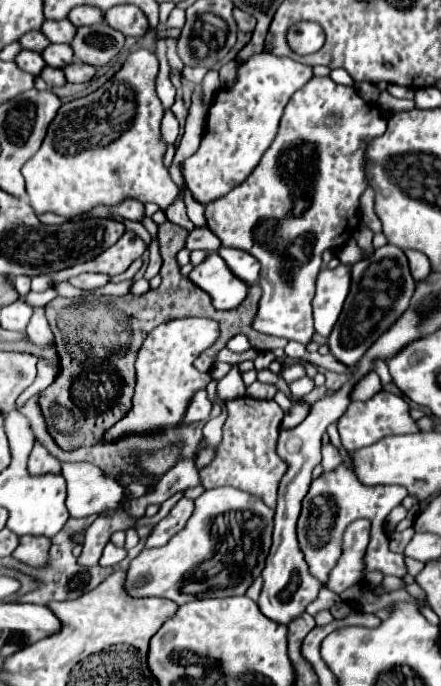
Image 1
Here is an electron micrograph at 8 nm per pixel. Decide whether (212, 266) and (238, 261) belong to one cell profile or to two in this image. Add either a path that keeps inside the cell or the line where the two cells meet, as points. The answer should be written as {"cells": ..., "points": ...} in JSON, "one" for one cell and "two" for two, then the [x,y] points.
{"cells":"two","points":[[217,252],[224,259],[224,262],[231,268],[231,271],[238,278],[240,278],[242,282],[245,282],[249,287]]}

